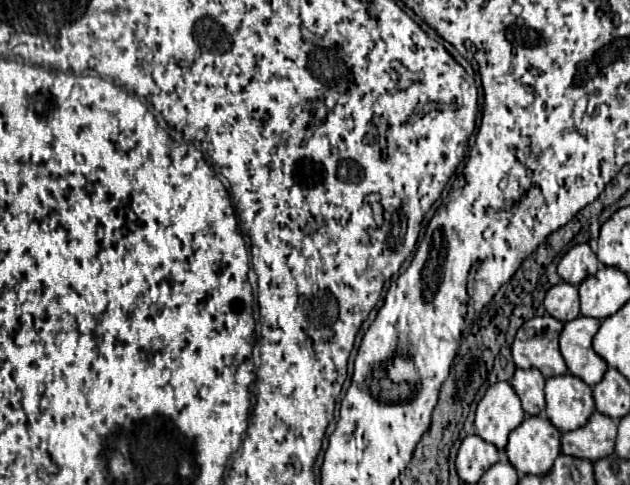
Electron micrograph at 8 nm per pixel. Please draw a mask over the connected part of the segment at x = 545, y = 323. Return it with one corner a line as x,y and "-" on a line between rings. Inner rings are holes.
548,313
526,321
518,329
512,343
512,357
516,367
536,367
542,371
544,377
564,375
568,369
558,349
558,337
562,327
564,323
550,317

